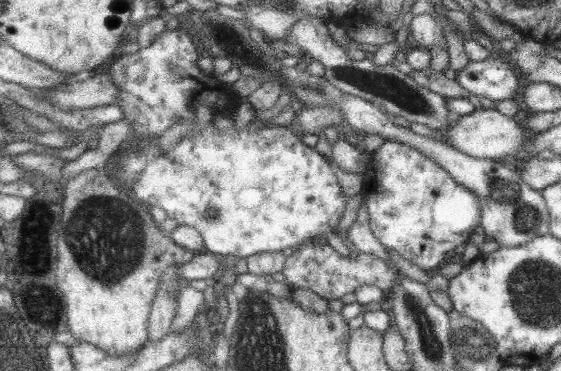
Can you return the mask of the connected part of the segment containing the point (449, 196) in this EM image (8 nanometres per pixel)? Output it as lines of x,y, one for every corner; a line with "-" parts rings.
384,140
383,144
372,152
366,167
360,192
367,206
371,233
384,248
395,250
402,258
420,269
435,272
448,261
444,254
468,240
472,229
479,224
479,202
474,193
456,184
443,168
414,148

